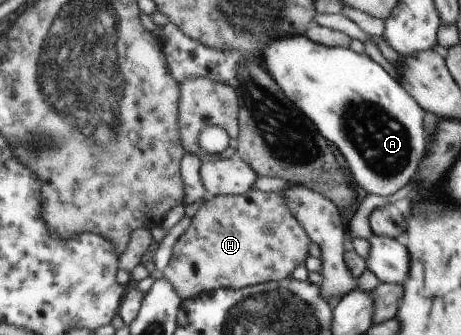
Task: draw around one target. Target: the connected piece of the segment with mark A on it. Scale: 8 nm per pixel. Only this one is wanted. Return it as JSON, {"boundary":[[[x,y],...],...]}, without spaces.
{"boundary":[[[306,34],[282,35],[270,41],[261,52],[267,74],[289,100],[298,106],[312,123],[316,123],[320,135],[336,146],[336,151],[346,161],[354,183],[365,193],[392,195],[416,177],[416,167],[426,151],[426,135],[422,131],[422,108],[408,95],[378,63],[367,54],[358,54],[350,48],[326,47],[310,41]]]}

